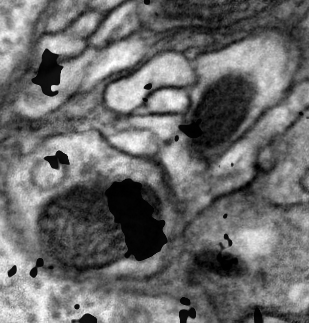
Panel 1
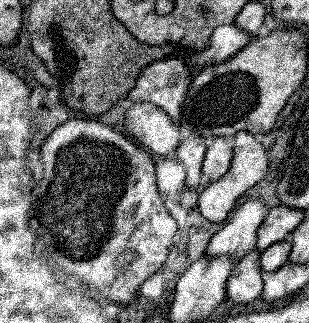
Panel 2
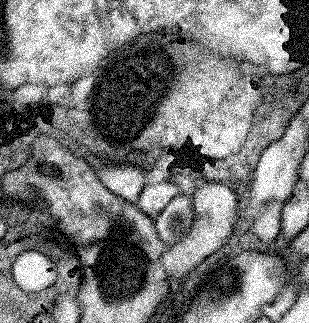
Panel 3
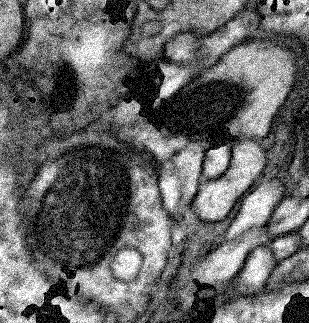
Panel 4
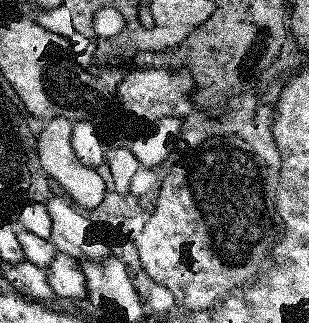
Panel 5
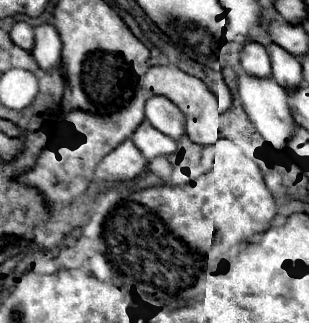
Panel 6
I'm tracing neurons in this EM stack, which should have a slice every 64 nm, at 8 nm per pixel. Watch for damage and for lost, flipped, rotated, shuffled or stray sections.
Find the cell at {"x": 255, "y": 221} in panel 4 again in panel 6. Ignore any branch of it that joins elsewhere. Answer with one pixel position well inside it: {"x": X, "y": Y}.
{"x": 266, "y": 101}

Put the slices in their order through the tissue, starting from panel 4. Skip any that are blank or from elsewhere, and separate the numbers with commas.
4, 1, 2, 5, 6, 3

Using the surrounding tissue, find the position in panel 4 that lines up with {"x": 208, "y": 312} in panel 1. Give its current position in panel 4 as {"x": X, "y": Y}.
{"x": 15, "y": 84}

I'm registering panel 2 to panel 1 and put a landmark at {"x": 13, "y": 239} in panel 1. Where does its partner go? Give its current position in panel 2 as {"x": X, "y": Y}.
{"x": 55, "y": 288}

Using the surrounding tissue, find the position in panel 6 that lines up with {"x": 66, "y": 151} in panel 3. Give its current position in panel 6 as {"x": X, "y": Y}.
{"x": 68, "y": 200}

